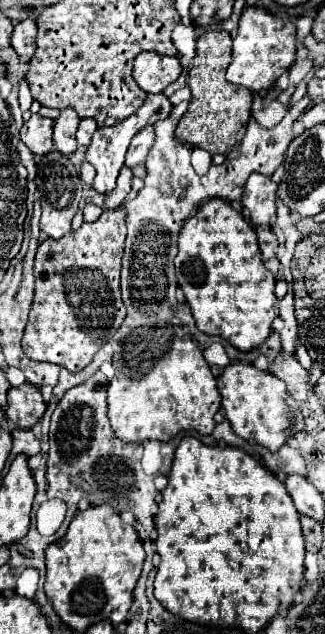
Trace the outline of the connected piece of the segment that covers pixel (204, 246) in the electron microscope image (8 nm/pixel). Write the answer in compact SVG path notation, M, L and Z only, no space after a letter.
M209 198L193 218L189 218L179 234L179 254L175 256L177 282L185 292L187 304L193 310L197 328L209 336L221 336L235 348L249 352L259 348L273 332L271 322L277 316L277 296L275 296L275 276L263 266L261 250L257 244L257 234L253 226L233 210L223 198Z

